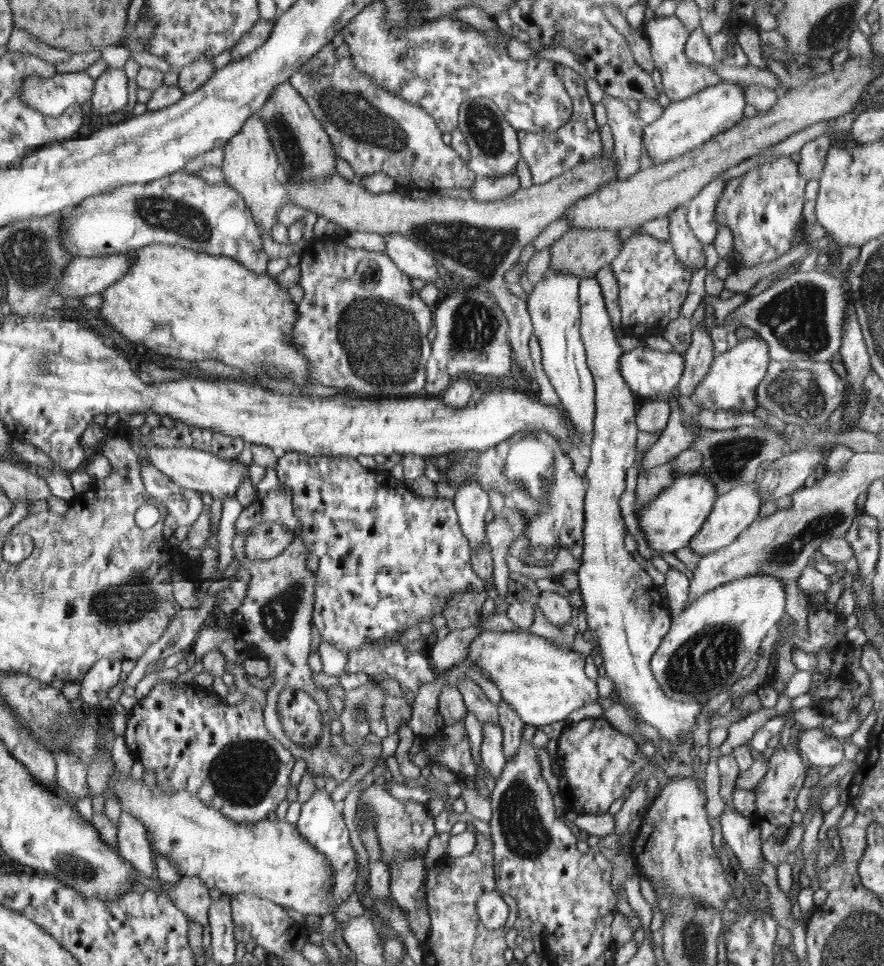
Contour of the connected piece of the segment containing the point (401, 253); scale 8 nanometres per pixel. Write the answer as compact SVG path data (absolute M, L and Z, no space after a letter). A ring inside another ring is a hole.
M386 235L384 241L386 241L386 254L412 279L420 278L434 285L438 276L445 273L435 258L424 248L420 248L416 241L401 235Z

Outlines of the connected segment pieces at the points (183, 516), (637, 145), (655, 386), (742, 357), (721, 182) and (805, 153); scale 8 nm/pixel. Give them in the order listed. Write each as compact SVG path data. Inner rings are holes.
M147 450L140 452L139 474L142 475L144 487L156 502L167 508L168 515L176 519L178 526L192 528L194 521L207 509L208 498L192 489L183 489L163 474L149 460Z
M611 97L607 102L602 100L607 113L607 124L612 131L615 147L613 149L614 162L616 162L616 179L626 180L630 176L634 176L636 172L640 172L643 168L643 161L640 156L643 152L643 127L636 114L627 106L626 102L620 101L618 98Z
M644 345L623 353L620 370L632 391L640 396L655 397L677 388L686 368L685 354L649 349Z
M757 335L754 338L736 341L731 349L722 354L716 354L706 378L694 389L694 394L691 396L692 402L702 406L704 411L730 411L732 408L752 413L759 411L758 403L756 403L756 386L763 382L766 374L770 362L768 351L770 351L768 342Z
M730 178L716 179L700 190L700 194L686 205L686 216L689 228L703 245L713 244L718 236L719 224L716 223L714 210L718 206L718 200L722 198L722 192L726 188L726 182Z
M824 135L806 142L800 150L801 160L797 163L798 174L802 174L802 178L806 178L807 182L820 180L828 150L832 144L830 139Z

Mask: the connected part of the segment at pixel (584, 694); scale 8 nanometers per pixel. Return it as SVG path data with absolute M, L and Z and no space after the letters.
M482 631L468 646L470 666L476 666L490 678L526 726L542 727L555 722L568 722L569 715L598 698L596 682L584 674L584 657L573 648L560 648L550 640L527 632Z

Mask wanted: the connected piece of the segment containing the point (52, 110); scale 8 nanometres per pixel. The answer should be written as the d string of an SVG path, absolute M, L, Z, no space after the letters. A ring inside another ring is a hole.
M85 71L54 73L51 78L32 73L23 79L19 100L45 117L56 118L70 106L81 106L90 101L95 86L95 81Z

